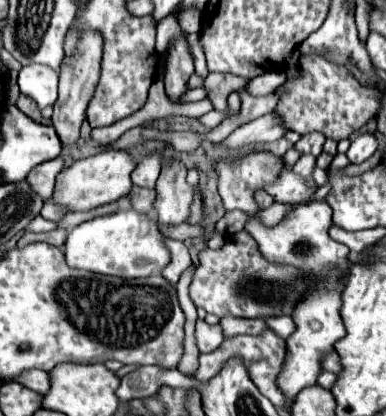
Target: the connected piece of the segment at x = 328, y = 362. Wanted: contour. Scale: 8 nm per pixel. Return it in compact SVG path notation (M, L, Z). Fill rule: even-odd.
M330 351L330 353L326 353L322 357L322 369L332 371L332 373L338 373L340 371L340 359L338 359L338 355L334 351Z

